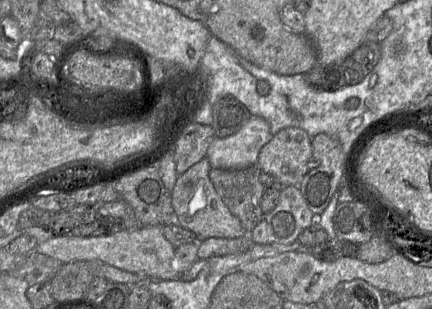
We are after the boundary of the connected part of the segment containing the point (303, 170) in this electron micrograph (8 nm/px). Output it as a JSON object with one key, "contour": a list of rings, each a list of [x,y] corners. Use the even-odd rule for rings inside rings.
{"contour":[[[287,127],[273,135],[272,139],[260,150],[257,165],[259,168],[275,176],[283,186],[299,186],[309,171],[312,156],[312,138],[298,127]]]}

